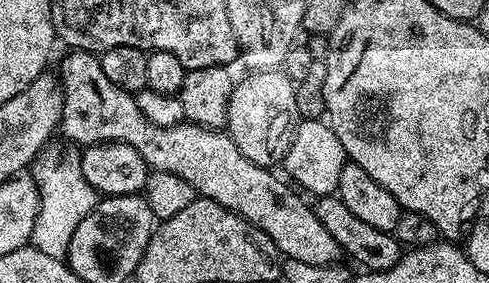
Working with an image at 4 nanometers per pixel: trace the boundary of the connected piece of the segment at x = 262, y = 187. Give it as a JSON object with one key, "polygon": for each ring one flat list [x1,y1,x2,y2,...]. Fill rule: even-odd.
{"polygon":[[67,51,57,76,63,87,63,117,59,129,79,147,106,141,129,143,151,169,181,175,198,196,213,199,221,203,221,207,261,227,261,231,277,243,286,260,300,261,309,267,333,265,340,260,337,239,333,239,321,219,317,219,314,208,306,205,304,198,282,176,274,177,270,168,245,159,226,132,190,123,173,127,149,123,149,119,141,115,134,96,108,79,105,71,101,71,99,57,93,53]]}

